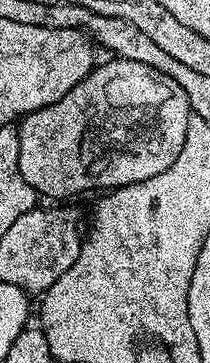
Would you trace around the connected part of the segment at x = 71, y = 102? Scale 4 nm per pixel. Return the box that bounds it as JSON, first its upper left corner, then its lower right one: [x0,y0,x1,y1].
[17,57,192,198]

